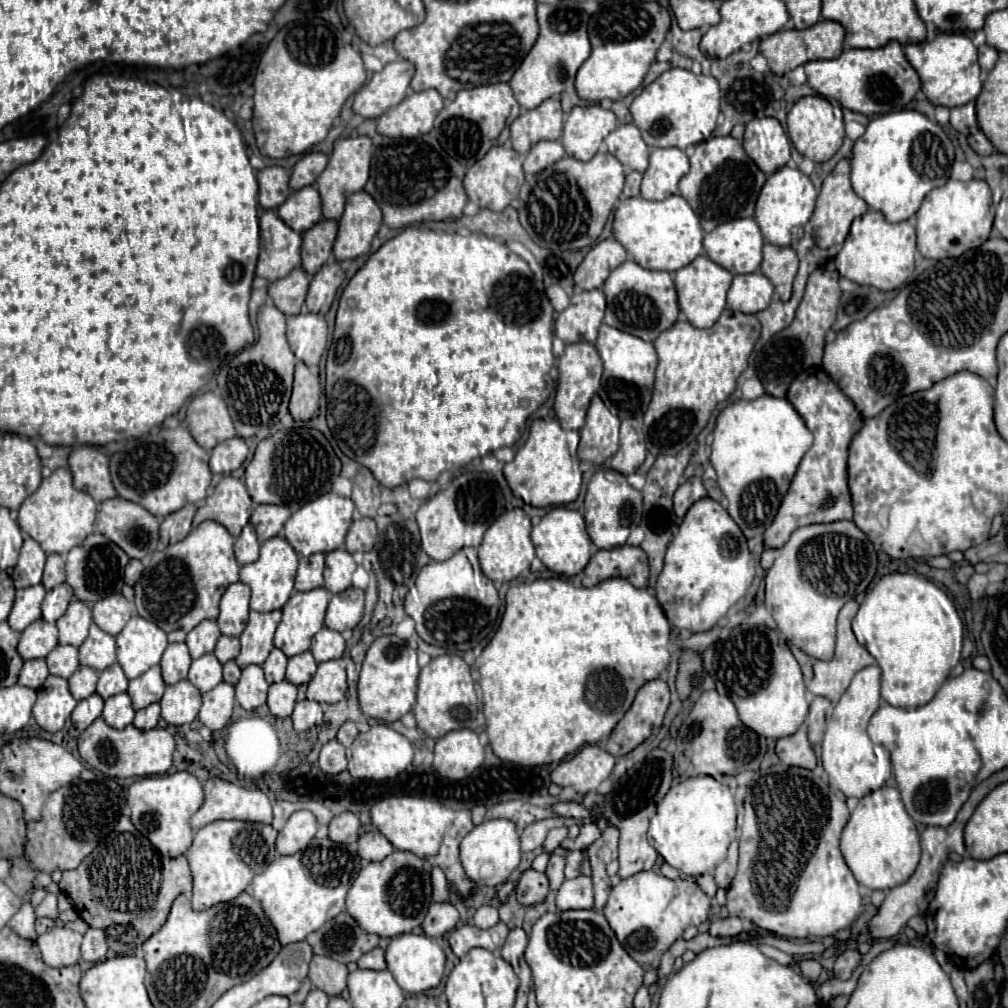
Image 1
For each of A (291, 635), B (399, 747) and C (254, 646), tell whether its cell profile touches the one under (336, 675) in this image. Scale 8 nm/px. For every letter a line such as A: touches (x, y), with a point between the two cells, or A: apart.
A: apart
B: apart
C: apart

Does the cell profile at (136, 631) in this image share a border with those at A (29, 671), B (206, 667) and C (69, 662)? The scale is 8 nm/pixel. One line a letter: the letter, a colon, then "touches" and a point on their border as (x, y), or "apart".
A: apart
B: apart
C: apart

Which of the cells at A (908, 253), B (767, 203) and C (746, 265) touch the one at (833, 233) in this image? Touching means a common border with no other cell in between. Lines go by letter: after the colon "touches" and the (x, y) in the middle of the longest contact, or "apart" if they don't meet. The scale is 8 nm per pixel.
A: touches (850, 226)
B: touches (814, 207)
C: apart

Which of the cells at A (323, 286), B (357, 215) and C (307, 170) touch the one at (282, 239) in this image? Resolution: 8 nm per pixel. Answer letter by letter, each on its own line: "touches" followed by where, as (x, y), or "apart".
A: apart
B: apart
C: apart

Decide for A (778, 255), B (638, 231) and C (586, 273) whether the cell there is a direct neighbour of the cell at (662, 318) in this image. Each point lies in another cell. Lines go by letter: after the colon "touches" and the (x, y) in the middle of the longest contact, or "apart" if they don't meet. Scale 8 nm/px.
A: apart
B: touches (649, 268)
C: touches (611, 271)

